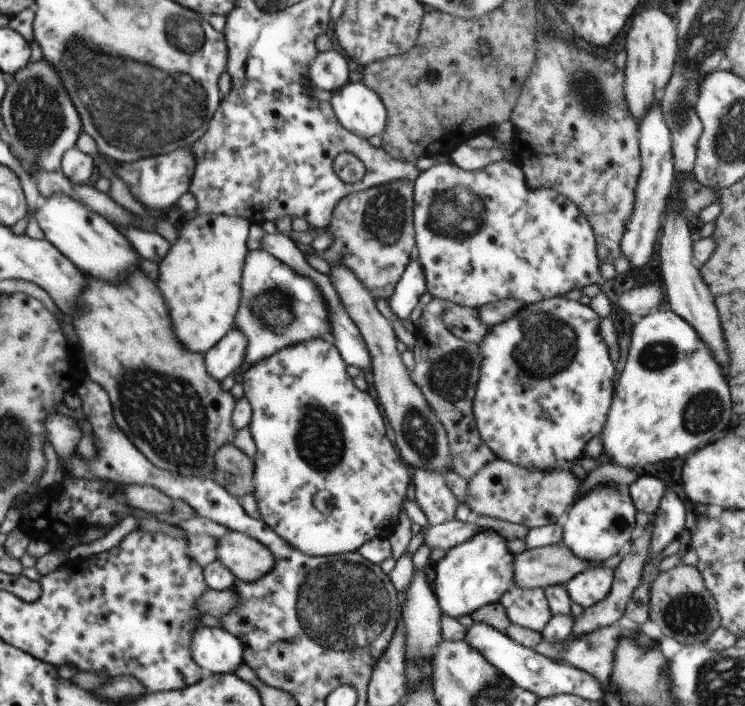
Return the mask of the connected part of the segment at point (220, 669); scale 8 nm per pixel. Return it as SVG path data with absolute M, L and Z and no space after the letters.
M200 626L191 639L191 657L206 674L223 675L242 664L242 644L222 627Z

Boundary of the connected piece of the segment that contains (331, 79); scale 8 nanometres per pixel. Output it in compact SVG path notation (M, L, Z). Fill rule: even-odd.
M338 50L319 53L307 70L311 88L338 92L350 82L348 62Z

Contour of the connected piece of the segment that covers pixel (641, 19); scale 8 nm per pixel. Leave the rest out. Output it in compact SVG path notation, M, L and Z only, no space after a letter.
M646 8L632 18L632 26L626 36L628 60L625 70L625 98L630 113L639 122L656 104L669 84L675 65L679 60L679 37L674 17L660 8Z

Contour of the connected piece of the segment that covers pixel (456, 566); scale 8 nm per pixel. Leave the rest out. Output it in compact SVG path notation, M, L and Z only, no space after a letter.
M492 530L481 531L468 542L454 546L442 560L432 564L436 575L432 587L441 612L452 619L460 619L462 616L472 615L488 604L498 603L514 587L513 556L507 548L507 541Z

